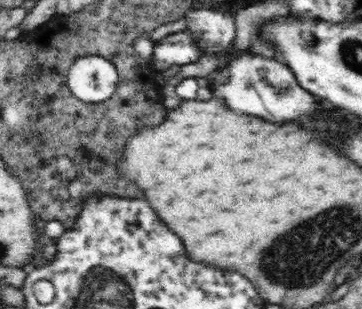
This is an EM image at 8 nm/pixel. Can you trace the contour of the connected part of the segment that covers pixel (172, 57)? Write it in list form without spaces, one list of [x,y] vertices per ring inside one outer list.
[[[187,30],[167,35],[154,44],[153,50],[151,61],[159,73],[171,65],[182,66],[187,63],[197,63],[201,59],[199,45],[194,41],[194,35]]]

